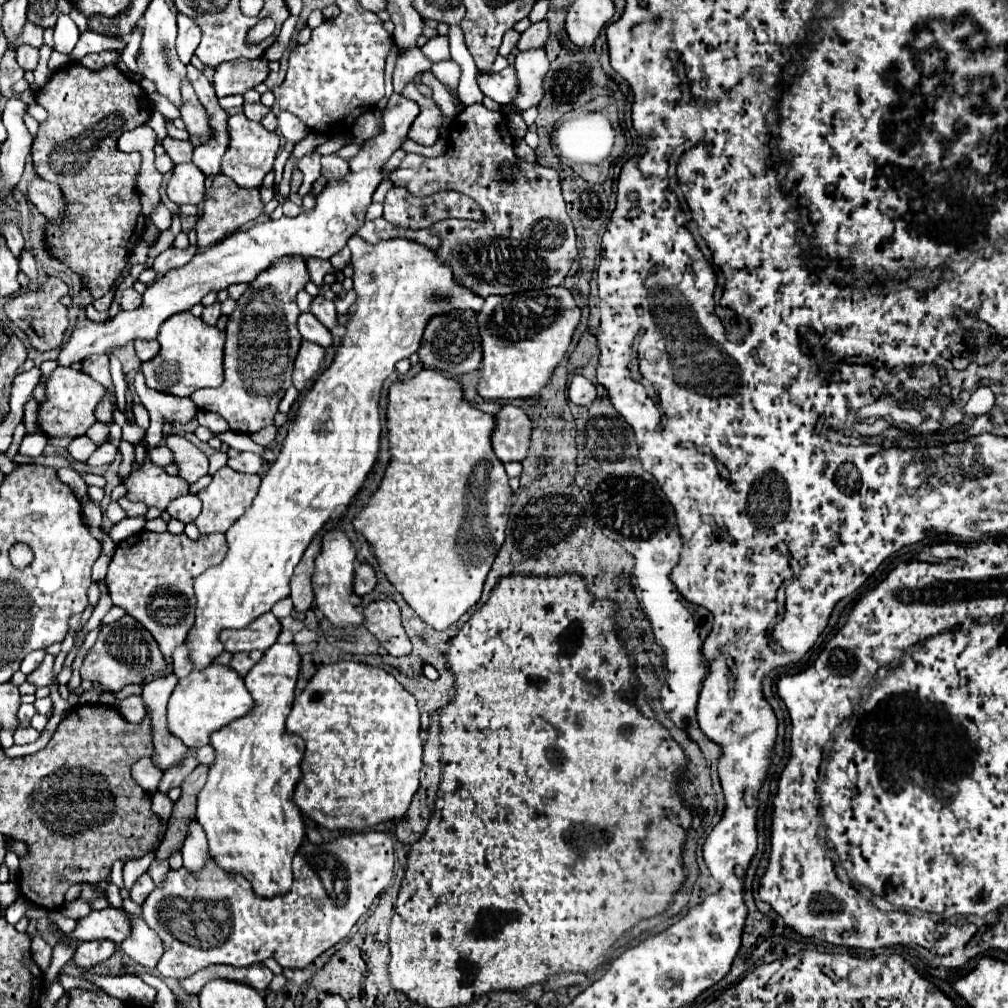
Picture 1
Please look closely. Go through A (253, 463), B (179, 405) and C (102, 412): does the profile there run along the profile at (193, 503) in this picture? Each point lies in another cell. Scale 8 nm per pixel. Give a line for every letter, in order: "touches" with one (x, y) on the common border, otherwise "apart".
A: apart
B: apart
C: apart

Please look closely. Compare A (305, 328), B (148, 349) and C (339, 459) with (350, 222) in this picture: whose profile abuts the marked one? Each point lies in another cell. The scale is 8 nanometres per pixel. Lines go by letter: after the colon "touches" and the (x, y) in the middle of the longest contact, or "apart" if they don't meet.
A: apart
B: touches (145, 340)
C: touches (349, 238)

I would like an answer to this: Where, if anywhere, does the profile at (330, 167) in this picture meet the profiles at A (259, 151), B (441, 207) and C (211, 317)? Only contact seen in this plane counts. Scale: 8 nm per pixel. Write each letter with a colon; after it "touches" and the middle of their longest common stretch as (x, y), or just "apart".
A: apart
B: apart
C: apart

